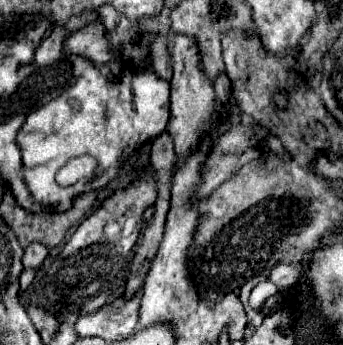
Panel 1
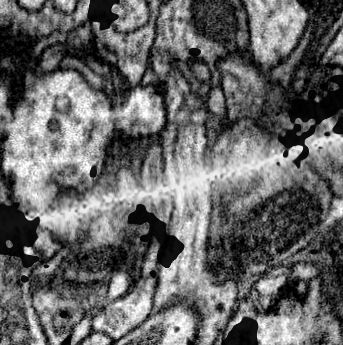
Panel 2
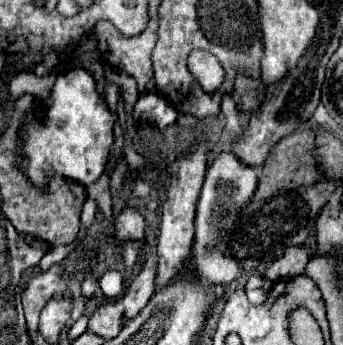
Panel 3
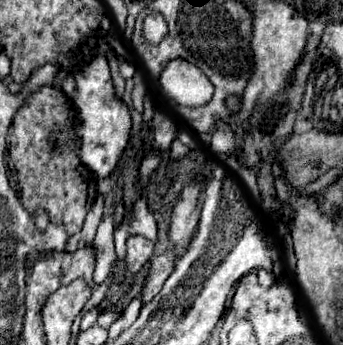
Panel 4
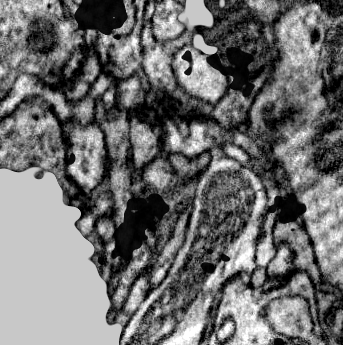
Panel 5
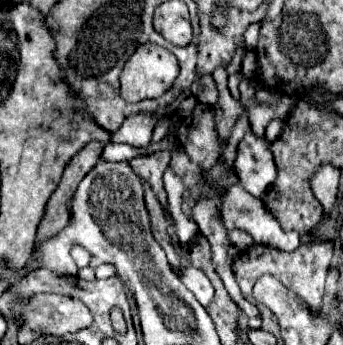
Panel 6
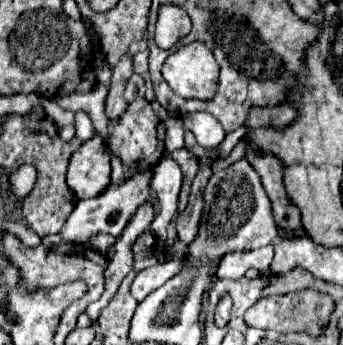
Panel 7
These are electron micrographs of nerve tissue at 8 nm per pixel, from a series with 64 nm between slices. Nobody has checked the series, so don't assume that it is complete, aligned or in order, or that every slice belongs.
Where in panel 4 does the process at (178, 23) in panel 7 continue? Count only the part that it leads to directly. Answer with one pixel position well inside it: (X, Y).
(155, 27)

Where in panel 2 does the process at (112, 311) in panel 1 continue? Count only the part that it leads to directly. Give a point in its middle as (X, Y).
(118, 318)

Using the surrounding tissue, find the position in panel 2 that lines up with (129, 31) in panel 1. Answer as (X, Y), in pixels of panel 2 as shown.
(121, 33)

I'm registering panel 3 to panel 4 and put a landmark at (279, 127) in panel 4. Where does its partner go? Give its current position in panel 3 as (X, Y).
(296, 116)

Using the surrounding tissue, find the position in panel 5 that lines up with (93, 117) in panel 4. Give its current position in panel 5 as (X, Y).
(72, 130)

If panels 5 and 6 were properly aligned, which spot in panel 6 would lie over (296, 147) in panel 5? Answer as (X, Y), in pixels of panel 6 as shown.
(46, 147)

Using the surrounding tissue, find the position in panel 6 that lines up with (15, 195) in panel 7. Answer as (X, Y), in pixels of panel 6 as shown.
(327, 195)

